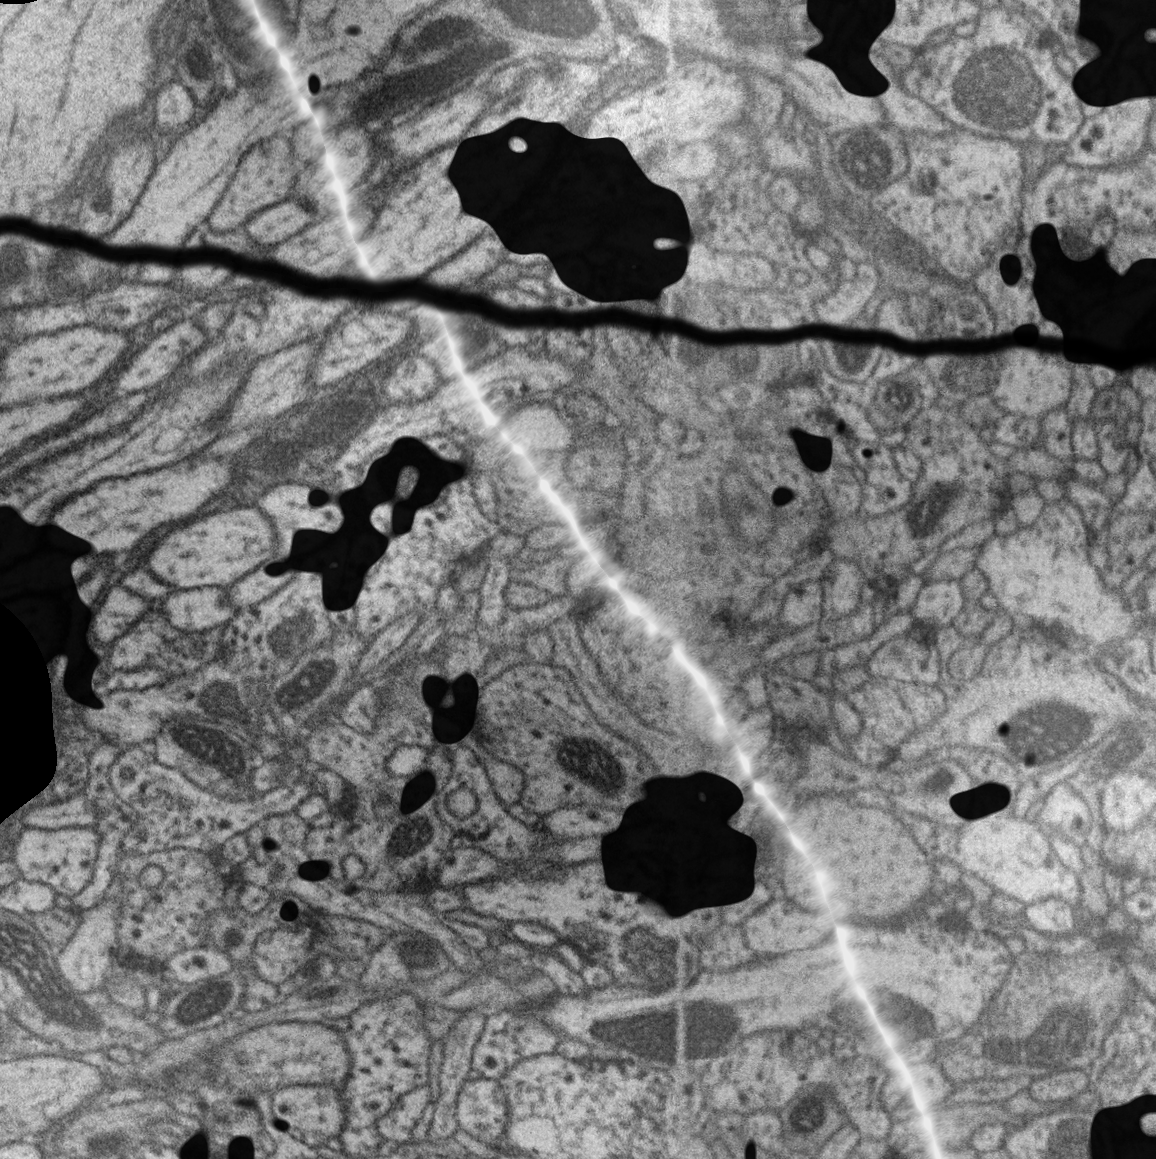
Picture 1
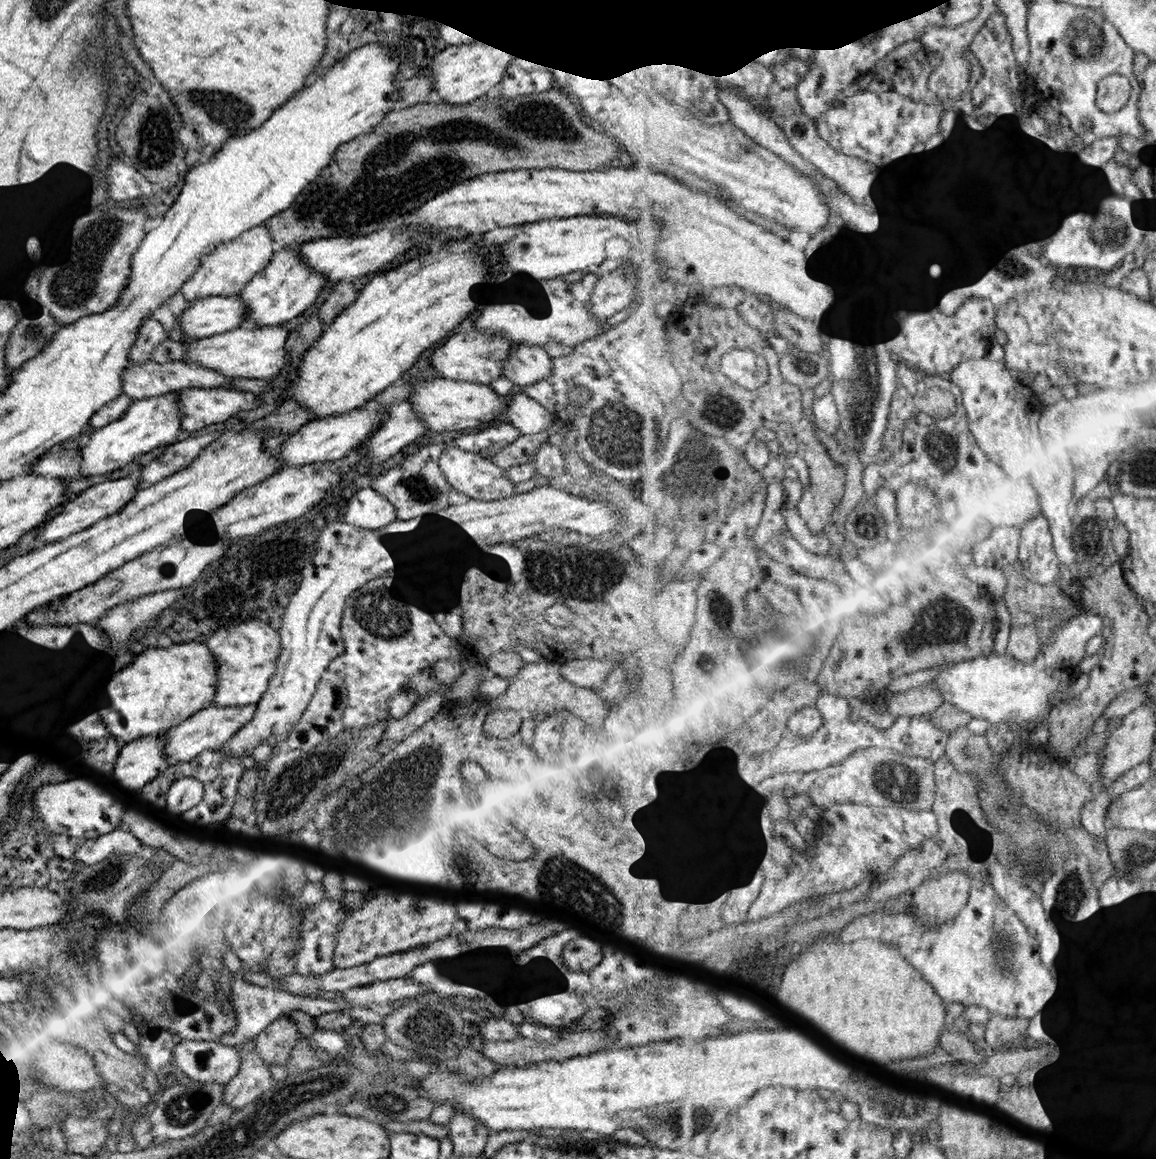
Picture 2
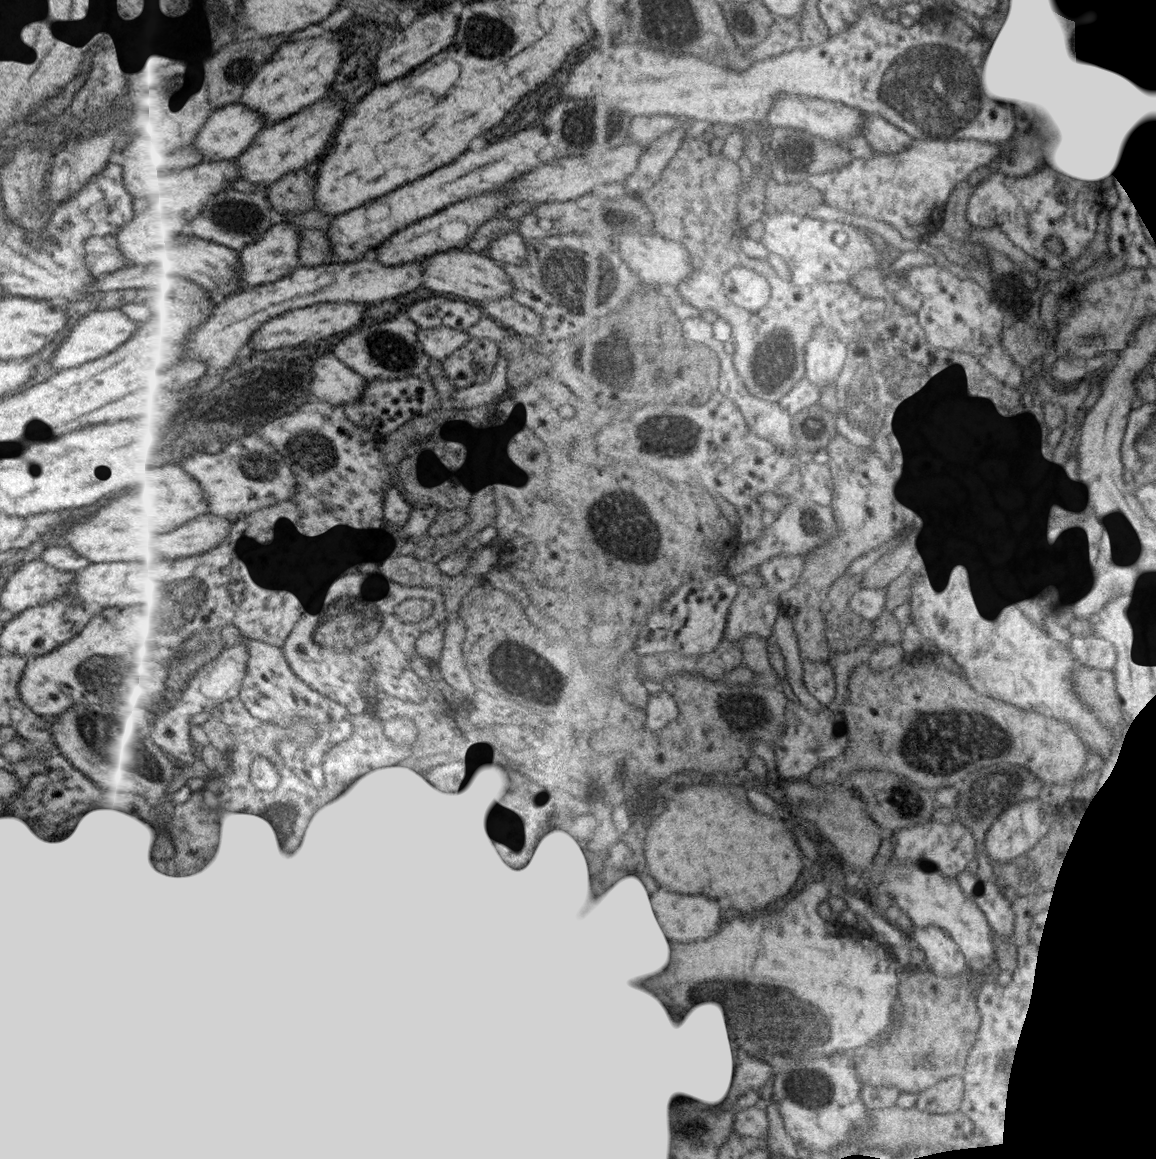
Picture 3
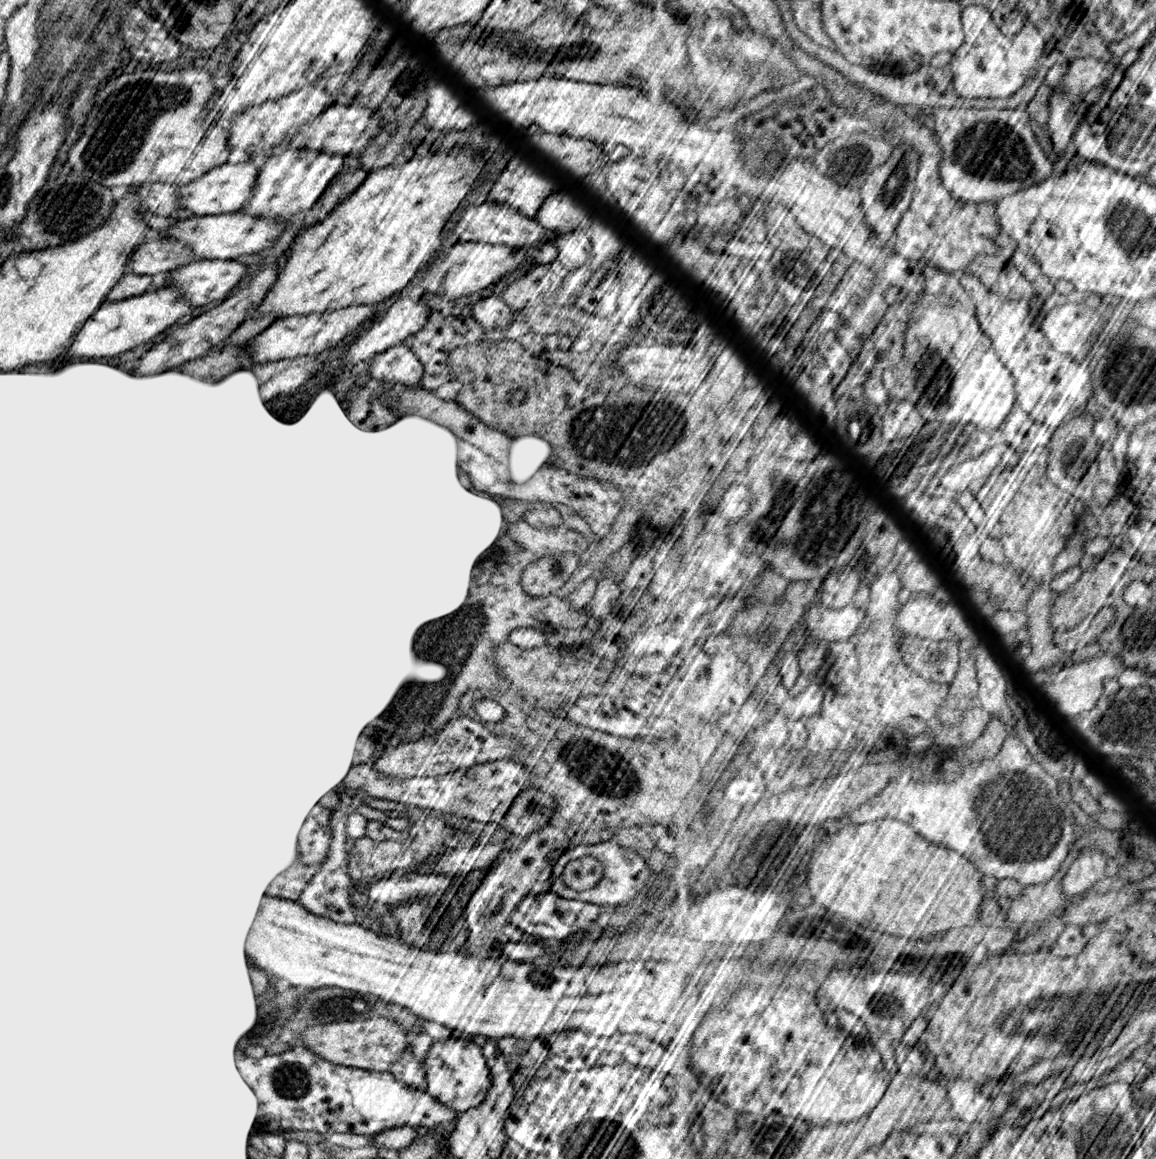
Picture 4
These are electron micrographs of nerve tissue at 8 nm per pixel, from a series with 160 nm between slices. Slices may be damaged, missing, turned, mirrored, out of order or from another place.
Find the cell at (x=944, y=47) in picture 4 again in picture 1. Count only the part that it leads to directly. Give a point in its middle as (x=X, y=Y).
(x=907, y=14)

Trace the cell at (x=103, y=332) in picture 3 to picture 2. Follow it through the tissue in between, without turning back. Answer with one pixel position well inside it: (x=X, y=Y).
(x=101, y=501)

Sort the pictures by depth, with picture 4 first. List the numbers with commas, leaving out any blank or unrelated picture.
4, 2, 1, 3

